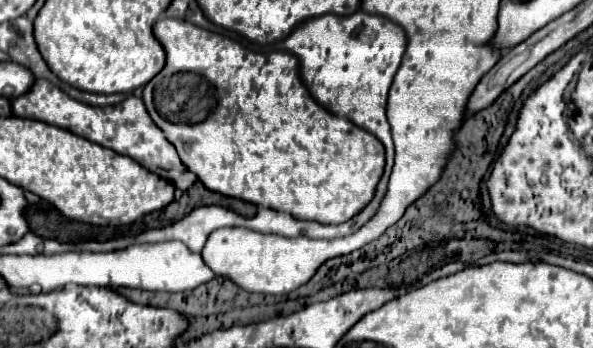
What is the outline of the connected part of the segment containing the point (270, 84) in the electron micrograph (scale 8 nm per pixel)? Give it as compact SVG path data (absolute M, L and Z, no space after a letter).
M163 17L155 23L155 37L159 39L159 43L163 45L163 49L167 53L167 63L165 63L163 71L155 79L151 79L151 83L147 83L143 87L143 101L147 105L151 119L157 123L157 127L161 131L165 131L165 137L177 147L183 163L189 167L189 171L195 171L195 175L199 177L199 181L205 183L207 189L229 195L229 197L239 197L239 199L251 201L255 205L281 209L281 211L291 213L297 219L309 219L309 221L321 221L321 223L345 223L347 219L355 217L365 205L369 205L369 201L375 197L377 183L385 169L385 147L369 131L357 127L349 119L327 113L321 105L317 105L313 101L313 97L309 95L307 87L303 85L303 81L299 77L299 59L295 55L279 51L279 71L272 71L272 59L277 59L277 51L268 55L258 55L257 52L249 51L241 43L237 43L225 35L217 35L217 33L201 29L189 21L169 19L169 17Z

